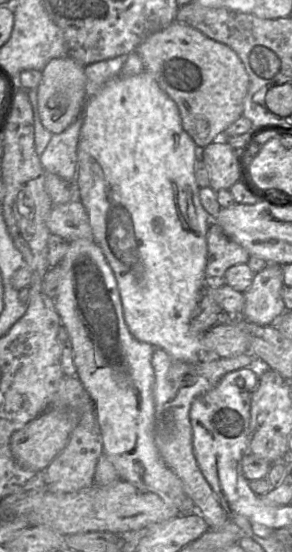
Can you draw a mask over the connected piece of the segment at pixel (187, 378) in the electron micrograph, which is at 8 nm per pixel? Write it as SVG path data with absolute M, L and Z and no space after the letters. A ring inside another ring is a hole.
M156 348L152 355L152 367L155 374L154 442L157 450L167 467L181 480L185 495L193 501L195 511L204 518L208 527L222 529L229 519L195 459L189 418L190 407L196 397L214 388L227 373L244 367L260 370L265 366L249 352L232 358L216 358L210 362L186 363L175 360L163 349Z

